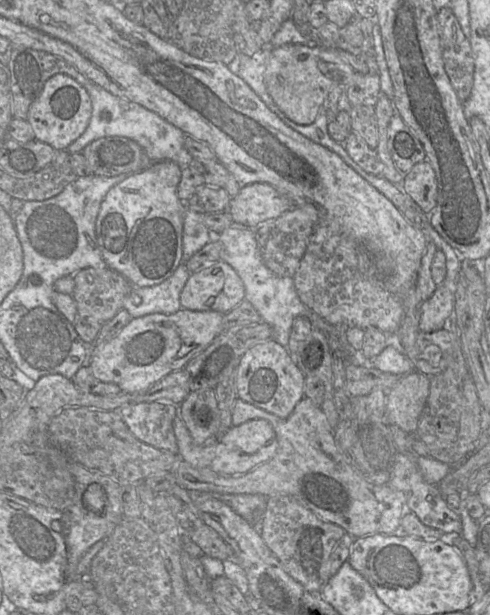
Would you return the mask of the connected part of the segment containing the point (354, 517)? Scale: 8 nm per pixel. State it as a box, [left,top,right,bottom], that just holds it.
[174,397,406,538]

